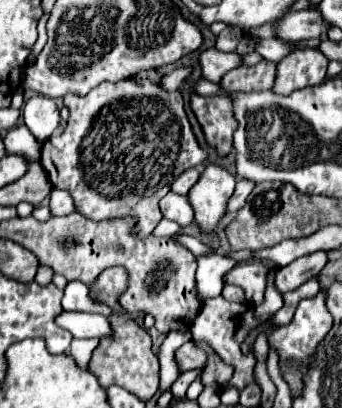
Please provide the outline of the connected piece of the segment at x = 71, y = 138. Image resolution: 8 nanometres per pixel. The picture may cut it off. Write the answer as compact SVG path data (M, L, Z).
M124 79L124 81L118 81L118 83L102 83L98 85L96 89L92 89L88 95L64 95L64 107L70 111L70 117L68 117L68 123L66 123L66 129L60 137L52 137L48 139L44 145L42 145L42 157L40 157L40 163L42 167L46 169L48 173L48 179L50 183L54 185L54 189L64 189L72 195L74 199L74 205L76 205L76 211L82 213L84 217L88 219L94 219L94 221L102 221L102 219L114 219L114 217L124 217L124 215L134 215L138 217L140 225L138 225L138 235L150 235L154 231L154 227L160 223L162 219L162 213L158 211L158 201L170 191L170 185L172 181L184 173L186 169L190 167L196 167L200 163L206 161L208 153L204 149L200 149L198 141L196 141L196 135L192 131L192 125L188 121L188 115L184 111L184 99L180 95L180 91L166 91L164 87L160 87L158 83L152 83L148 79L144 81L138 81L138 79Z

